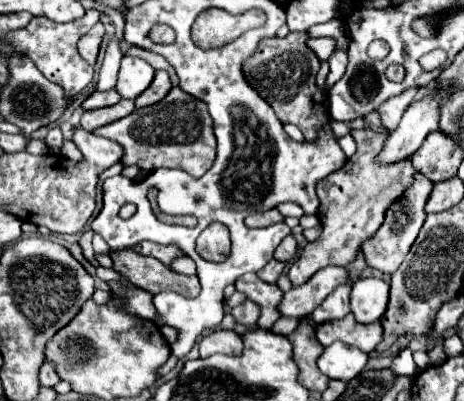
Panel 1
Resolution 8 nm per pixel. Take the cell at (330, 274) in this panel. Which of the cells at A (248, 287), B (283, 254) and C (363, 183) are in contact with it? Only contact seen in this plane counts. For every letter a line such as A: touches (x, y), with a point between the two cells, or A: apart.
A: touches (279, 304)
B: apart
C: touches (318, 271)

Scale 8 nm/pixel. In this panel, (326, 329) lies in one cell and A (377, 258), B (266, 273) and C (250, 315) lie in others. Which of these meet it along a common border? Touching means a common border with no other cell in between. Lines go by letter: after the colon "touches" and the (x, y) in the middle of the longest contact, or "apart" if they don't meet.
A: apart
B: apart
C: apart

